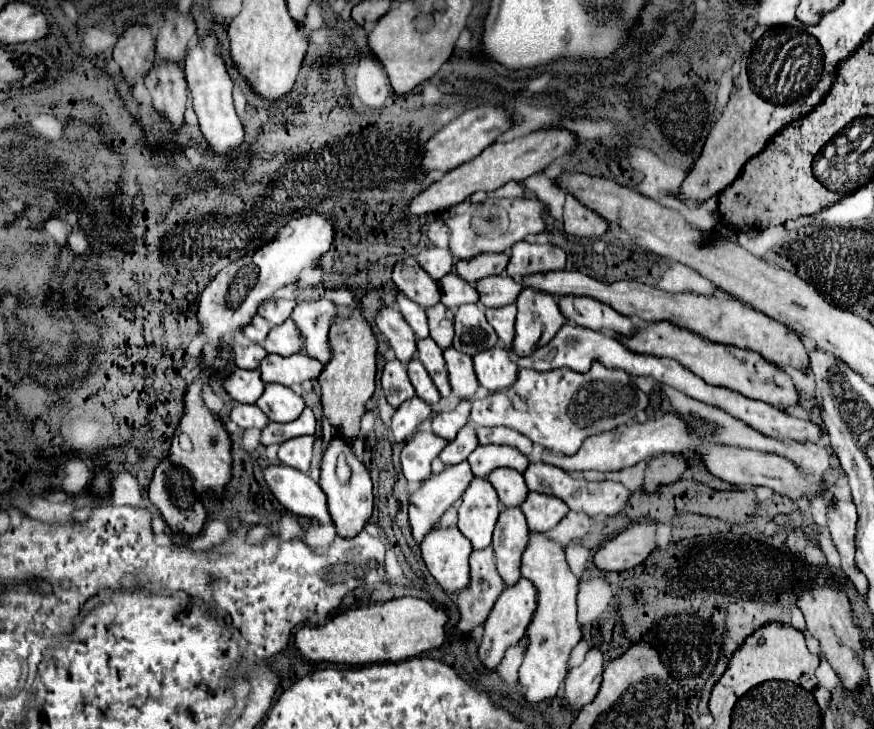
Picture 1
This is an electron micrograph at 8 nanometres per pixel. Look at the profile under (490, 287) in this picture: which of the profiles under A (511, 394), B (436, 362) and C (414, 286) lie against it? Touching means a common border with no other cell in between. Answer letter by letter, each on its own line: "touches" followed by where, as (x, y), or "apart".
A: apart
B: apart
C: apart

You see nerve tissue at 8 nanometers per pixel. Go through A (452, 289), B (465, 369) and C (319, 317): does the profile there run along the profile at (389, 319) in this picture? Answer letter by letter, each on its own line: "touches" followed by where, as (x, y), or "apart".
A: apart
B: apart
C: apart

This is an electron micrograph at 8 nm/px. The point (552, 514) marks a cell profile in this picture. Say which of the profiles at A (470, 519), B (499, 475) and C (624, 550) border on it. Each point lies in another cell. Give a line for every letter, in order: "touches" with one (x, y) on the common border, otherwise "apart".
A: apart
B: touches (525, 499)
C: apart

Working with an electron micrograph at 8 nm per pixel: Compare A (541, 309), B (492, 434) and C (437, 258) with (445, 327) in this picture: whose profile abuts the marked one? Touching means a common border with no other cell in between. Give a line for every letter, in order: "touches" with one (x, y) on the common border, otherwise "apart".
A: apart
B: apart
C: apart

